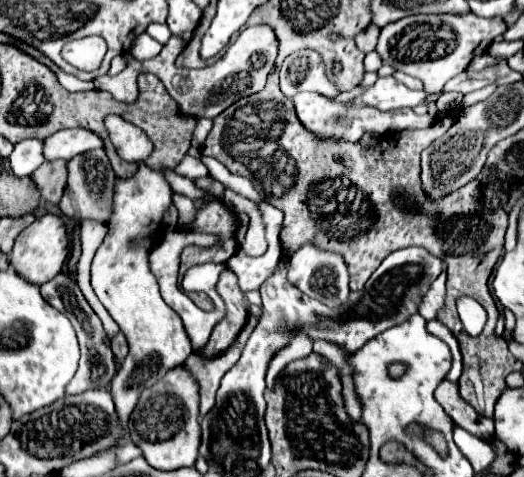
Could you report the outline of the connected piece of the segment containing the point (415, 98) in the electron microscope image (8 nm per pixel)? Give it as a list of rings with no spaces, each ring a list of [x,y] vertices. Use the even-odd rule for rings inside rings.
[[[386,76],[386,78],[378,78],[374,86],[364,90],[360,96],[360,102],[364,106],[372,106],[382,112],[388,112],[404,106],[422,104],[424,98],[426,98],[426,92],[410,90],[404,84],[396,82],[392,76]]]

